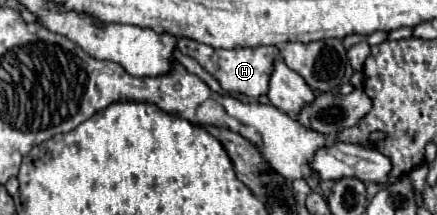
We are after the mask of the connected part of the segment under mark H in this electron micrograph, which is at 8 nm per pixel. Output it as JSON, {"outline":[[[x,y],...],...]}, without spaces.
{"outline":[[[178,39],[178,49],[196,59],[218,83],[222,89],[230,93],[242,93],[250,99],[258,99],[268,91],[268,79],[272,73],[274,59],[278,57],[276,47],[242,47],[242,49],[214,49],[210,45],[192,41],[192,39]]]}

